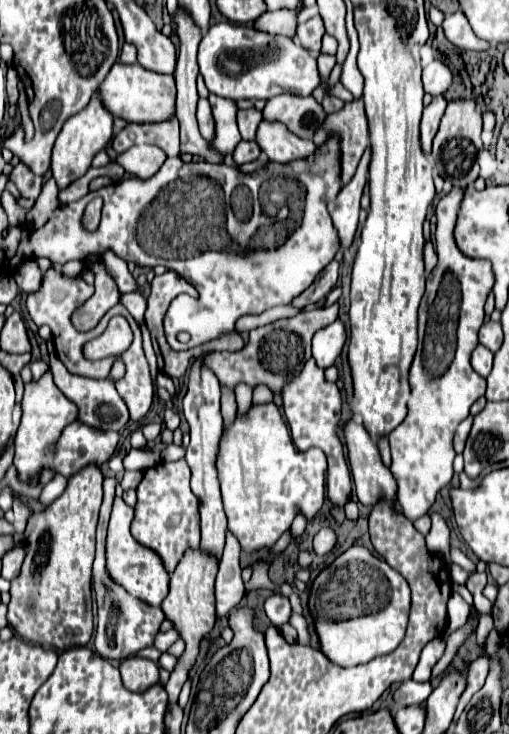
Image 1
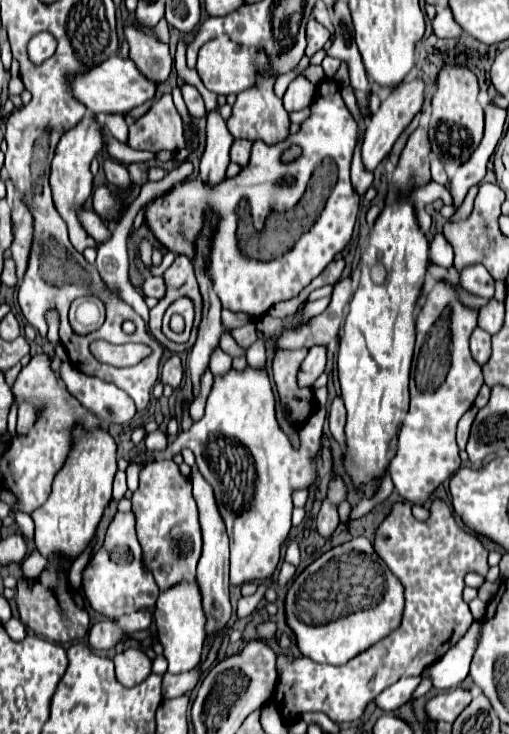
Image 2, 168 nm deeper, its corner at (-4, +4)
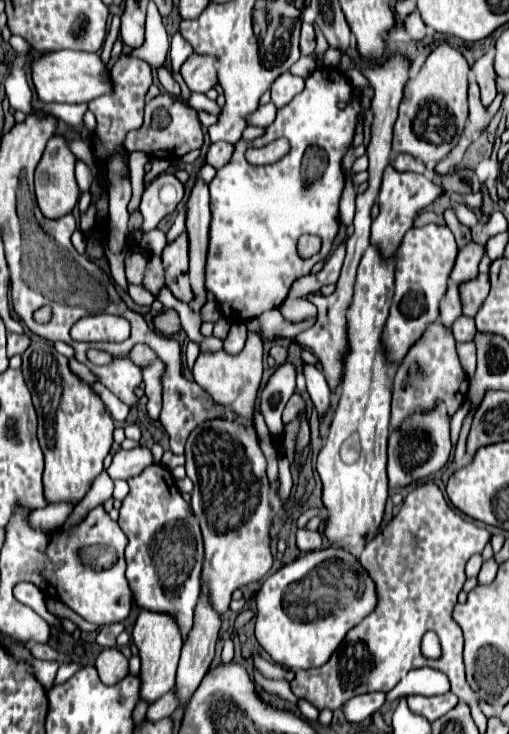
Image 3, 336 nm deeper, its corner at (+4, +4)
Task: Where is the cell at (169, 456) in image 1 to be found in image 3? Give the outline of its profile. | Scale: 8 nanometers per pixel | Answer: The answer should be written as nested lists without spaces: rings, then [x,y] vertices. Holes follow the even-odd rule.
[[[170,450],[165,451],[161,459],[161,464],[169,470],[180,465],[185,465],[185,463],[186,458],[184,455],[175,455]]]

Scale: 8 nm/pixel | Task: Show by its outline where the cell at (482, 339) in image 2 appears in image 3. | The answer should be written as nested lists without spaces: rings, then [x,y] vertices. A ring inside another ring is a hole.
[[[458,316],[452,324],[452,334],[454,334],[454,340],[456,342],[470,342],[476,334],[476,324],[474,324],[474,318],[470,316]]]

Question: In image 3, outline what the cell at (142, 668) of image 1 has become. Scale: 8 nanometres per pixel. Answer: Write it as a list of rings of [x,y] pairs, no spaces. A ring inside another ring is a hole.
[[[104,648],[96,658],[96,670],[104,684],[116,684],[128,676],[128,660],[116,648]]]

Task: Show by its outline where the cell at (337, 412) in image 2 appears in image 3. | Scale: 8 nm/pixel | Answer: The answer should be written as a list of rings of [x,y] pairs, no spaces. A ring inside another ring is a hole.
[[[304,364],[302,374],[306,378],[306,390],[308,390],[318,414],[322,416],[330,406],[330,390],[328,390],[326,378],[320,370],[316,370],[314,364]]]

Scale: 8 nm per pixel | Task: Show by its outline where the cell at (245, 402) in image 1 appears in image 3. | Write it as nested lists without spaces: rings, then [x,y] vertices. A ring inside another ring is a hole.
[[[232,324],[230,332],[228,332],[228,338],[224,340],[224,350],[228,354],[238,354],[244,348],[246,336],[248,336],[248,332],[246,332],[244,324]]]

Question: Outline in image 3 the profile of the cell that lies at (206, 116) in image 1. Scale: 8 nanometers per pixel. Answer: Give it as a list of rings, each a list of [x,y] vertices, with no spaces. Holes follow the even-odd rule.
[[[158,68],[156,70],[156,74],[158,74],[158,82],[160,82],[160,86],[168,92],[168,94],[172,94],[172,96],[180,96],[180,84],[172,78],[172,74],[166,70],[166,68]]]

